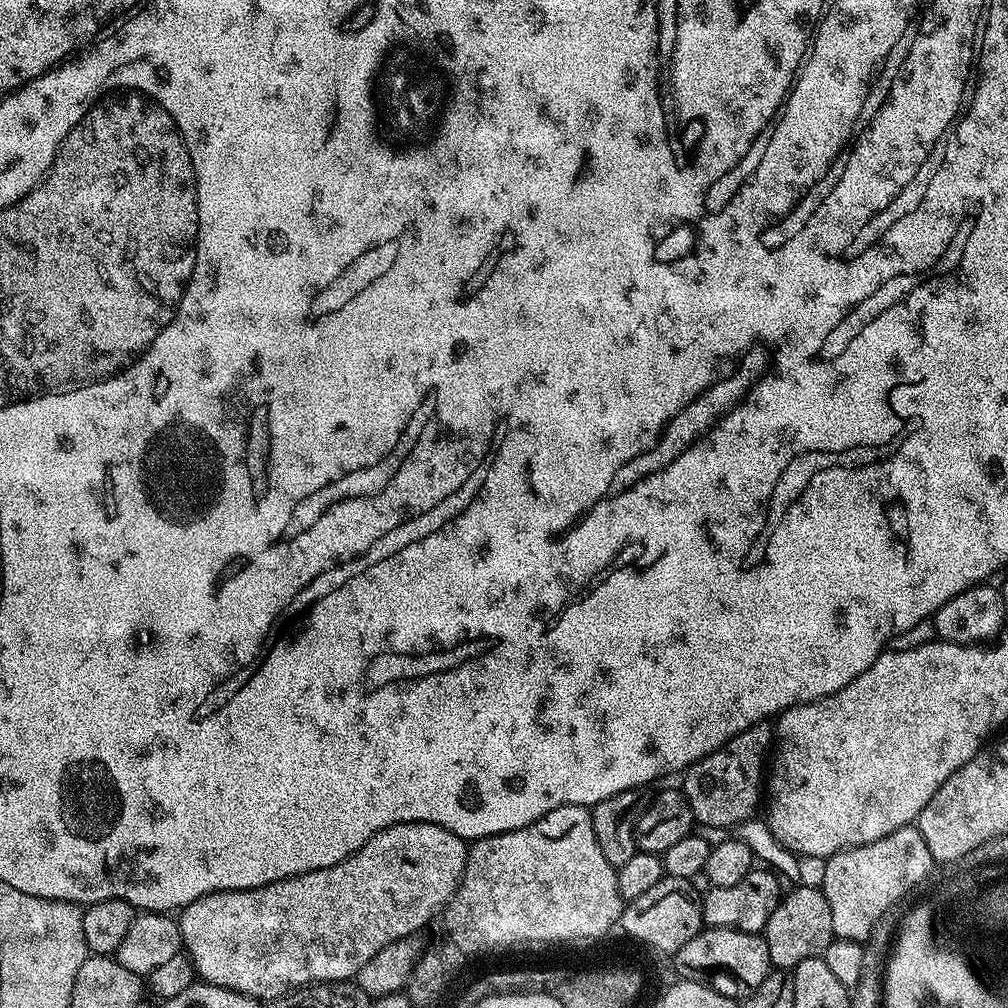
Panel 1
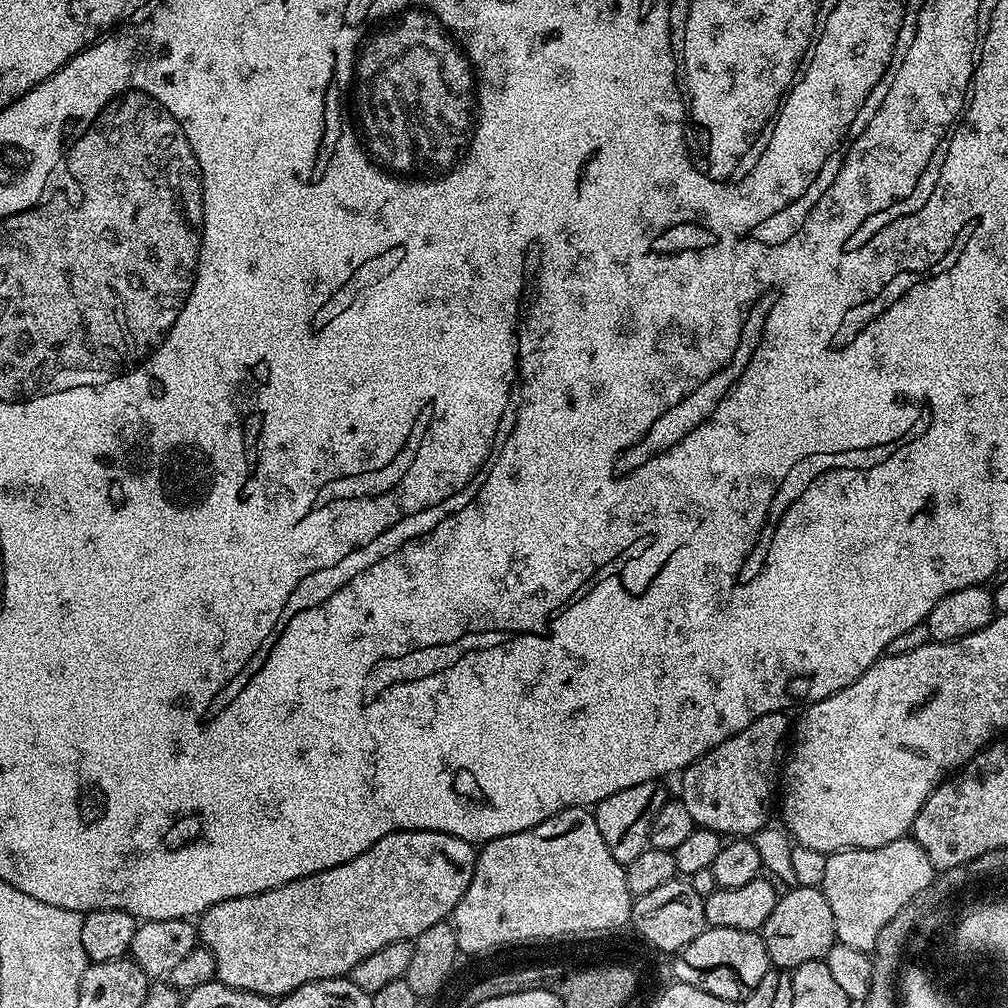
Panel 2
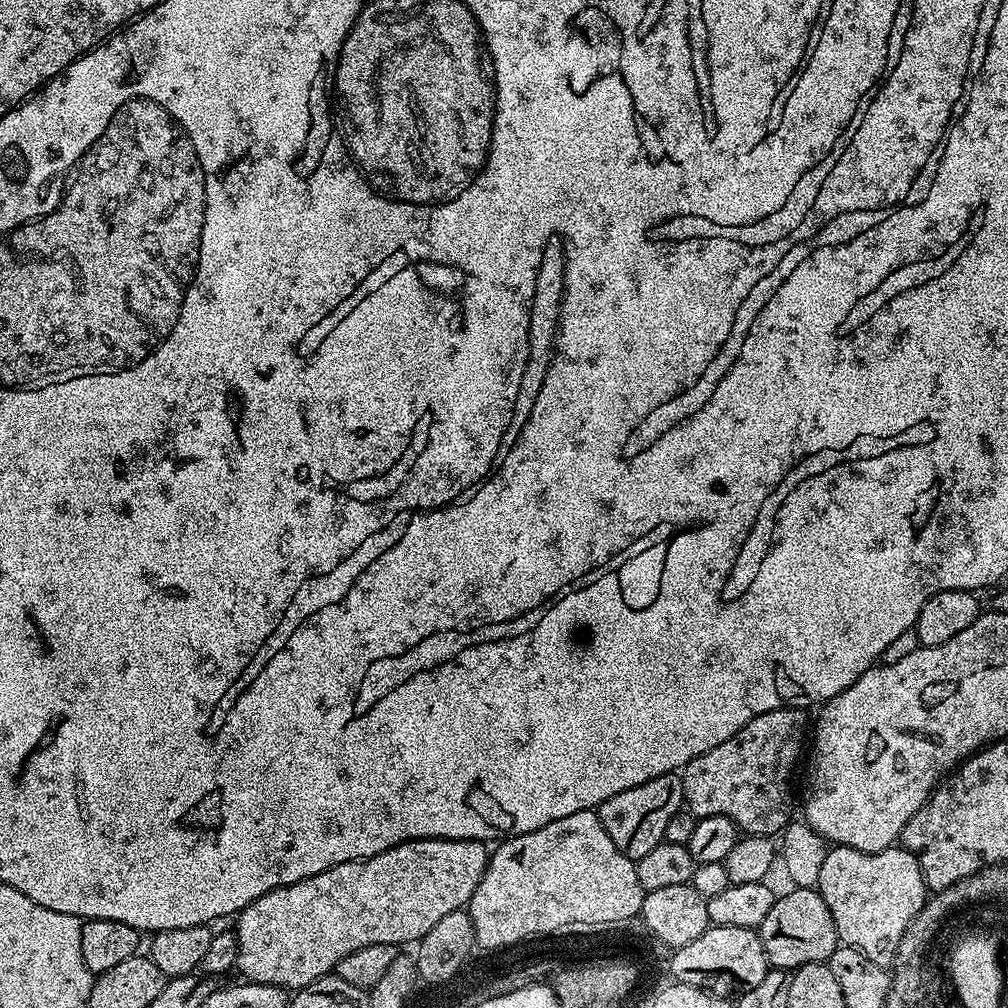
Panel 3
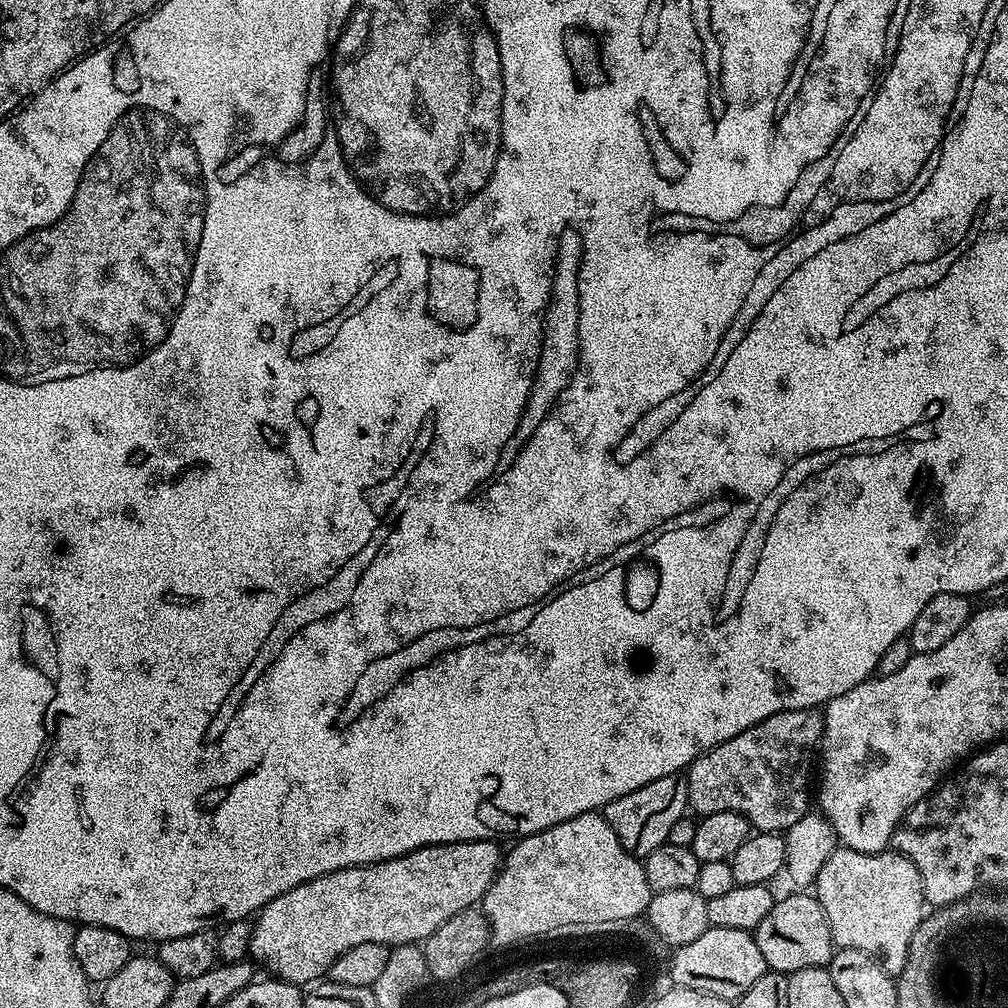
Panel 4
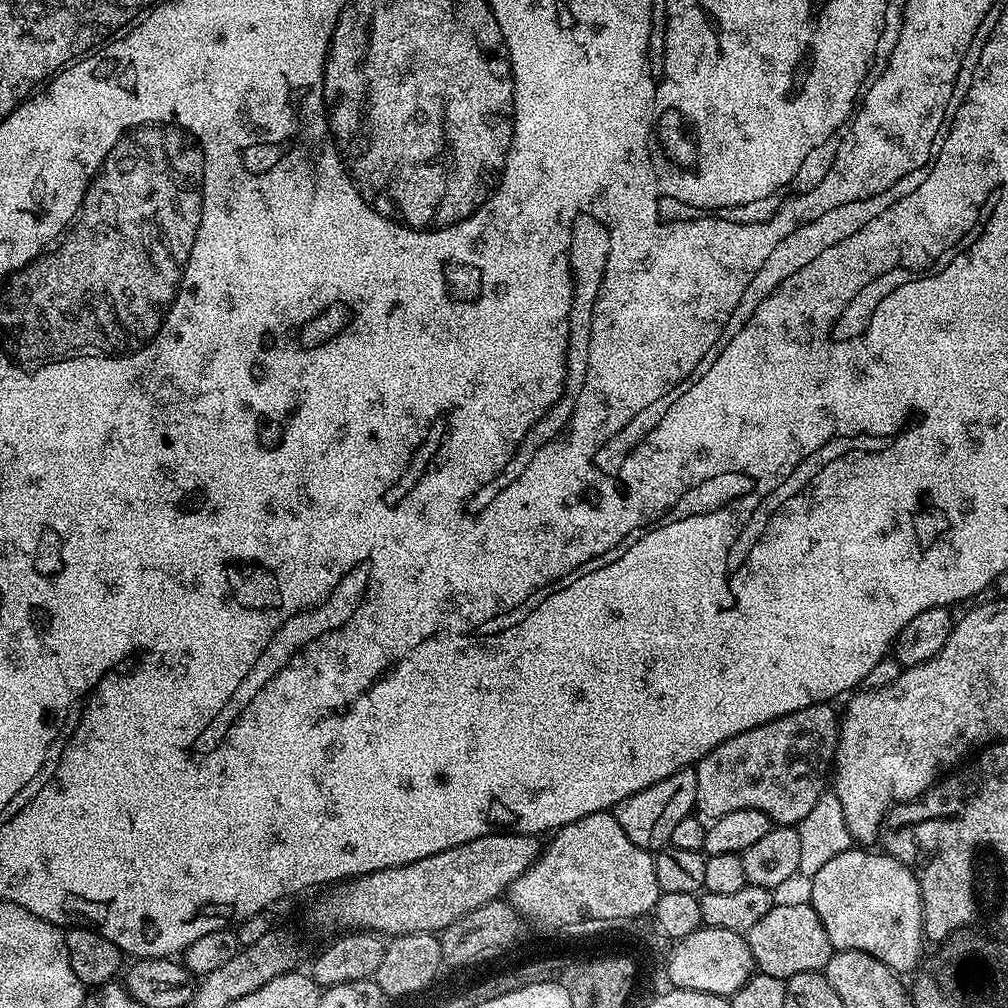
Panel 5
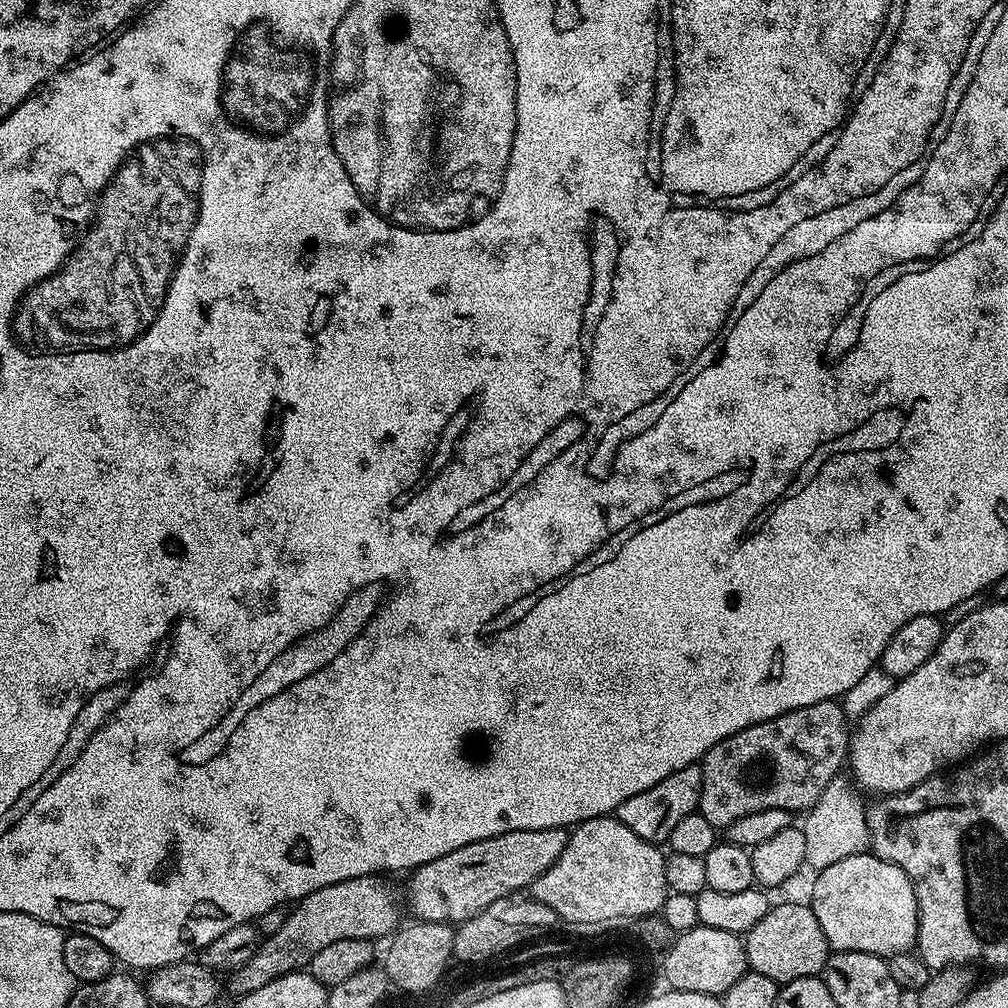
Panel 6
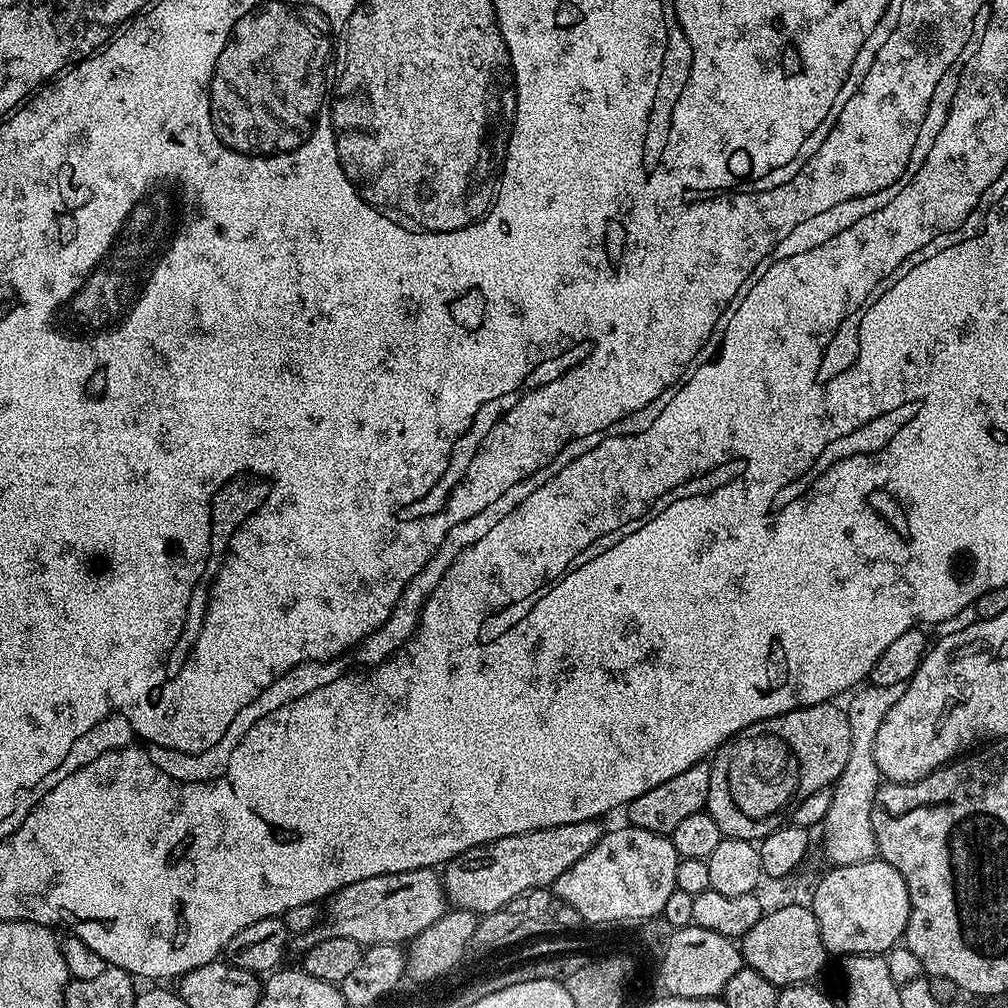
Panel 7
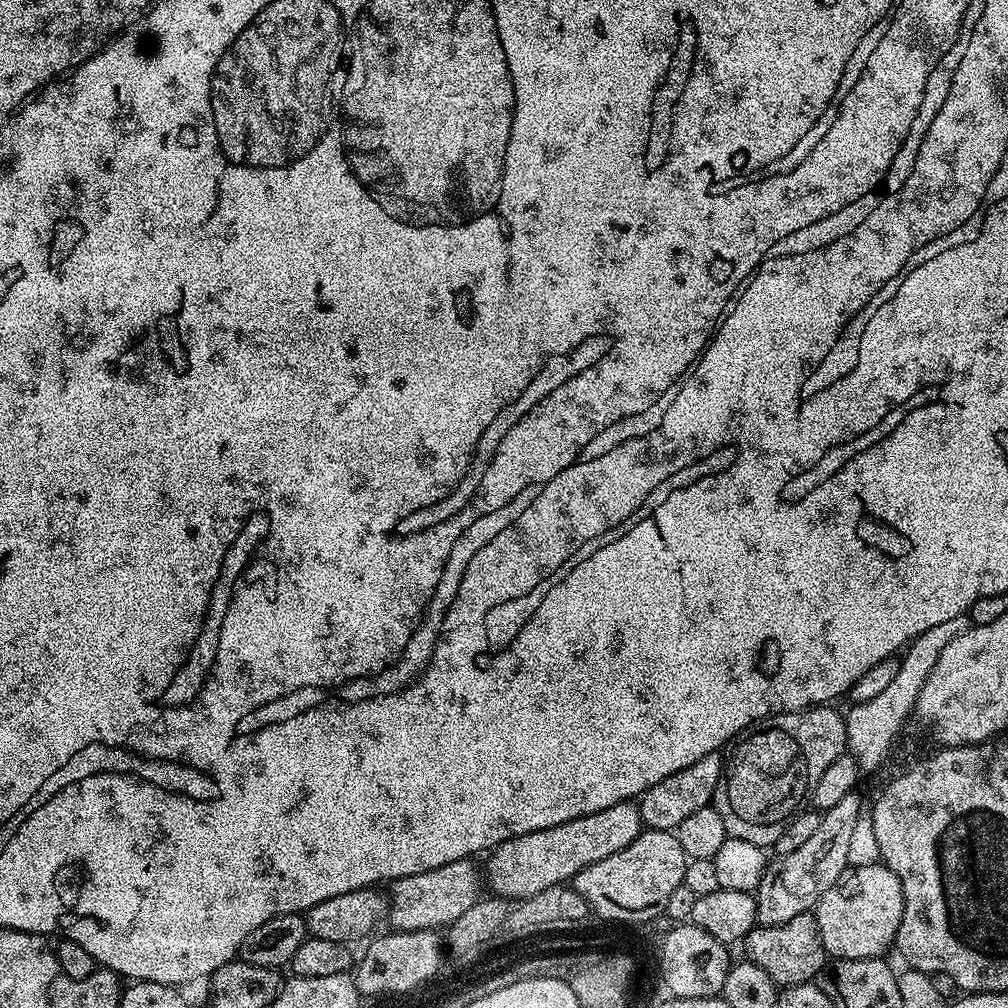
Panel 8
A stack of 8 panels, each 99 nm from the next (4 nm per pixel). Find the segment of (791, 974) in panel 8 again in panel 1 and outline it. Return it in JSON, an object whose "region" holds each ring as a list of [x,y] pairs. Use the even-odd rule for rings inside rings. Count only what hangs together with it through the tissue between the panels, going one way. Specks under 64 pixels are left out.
{"region":[[[796,886],[792,893],[785,895],[770,914],[763,930],[766,950],[770,950],[772,967],[776,970],[791,970],[806,958],[823,956],[826,946],[834,938],[834,922],[830,918],[830,902],[826,902],[820,888]]]}

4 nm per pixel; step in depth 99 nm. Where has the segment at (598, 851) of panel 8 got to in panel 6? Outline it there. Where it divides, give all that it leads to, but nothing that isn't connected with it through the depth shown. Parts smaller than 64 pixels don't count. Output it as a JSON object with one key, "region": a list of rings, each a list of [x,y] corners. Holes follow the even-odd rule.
{"region":[[[547,828],[546,830],[518,830],[517,832],[507,832],[501,836],[494,838],[486,838],[482,842],[470,842],[470,846],[462,846],[462,850],[454,850],[450,854],[442,854],[442,858],[434,858],[434,862],[426,862],[418,869],[411,873],[412,881],[408,884],[408,900],[406,896],[406,904],[412,907],[412,912],[417,921],[423,922],[429,920],[430,922],[449,923],[453,926],[459,926],[465,920],[474,918],[474,914],[478,914],[482,910],[486,910],[486,906],[490,906],[490,902],[498,902],[498,898],[506,898],[513,894],[519,893],[521,890],[527,889],[536,881],[536,879],[546,870],[550,870],[550,866],[554,862],[558,862],[558,854],[562,854],[562,850],[566,850],[566,842],[570,835],[567,828]]]}

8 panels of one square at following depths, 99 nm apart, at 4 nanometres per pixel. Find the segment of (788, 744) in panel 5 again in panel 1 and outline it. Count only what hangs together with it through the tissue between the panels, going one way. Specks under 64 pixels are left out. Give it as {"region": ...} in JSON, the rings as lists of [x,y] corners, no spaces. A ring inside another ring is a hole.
{"region":[[[771,723],[755,724],[742,734],[730,738],[718,750],[701,758],[683,773],[682,791],[697,825],[709,824],[712,828],[739,826],[743,820],[757,815],[756,807],[762,804],[762,785],[766,780],[766,757],[774,744]]]}

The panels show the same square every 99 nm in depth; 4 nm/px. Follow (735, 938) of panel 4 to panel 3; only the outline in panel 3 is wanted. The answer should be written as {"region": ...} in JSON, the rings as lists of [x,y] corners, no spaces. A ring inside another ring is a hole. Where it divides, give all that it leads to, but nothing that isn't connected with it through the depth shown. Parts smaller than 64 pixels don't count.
{"region":[[[709,926],[694,942],[686,942],[686,946],[675,949],[671,955],[671,979],[691,988],[701,987],[705,983],[704,976],[729,976],[740,990],[747,990],[758,986],[770,970],[759,931],[742,926]]]}

